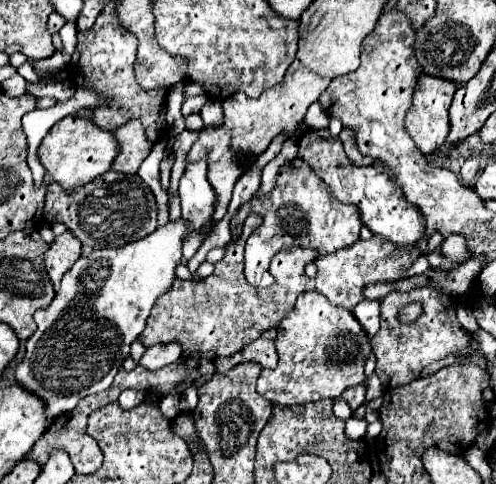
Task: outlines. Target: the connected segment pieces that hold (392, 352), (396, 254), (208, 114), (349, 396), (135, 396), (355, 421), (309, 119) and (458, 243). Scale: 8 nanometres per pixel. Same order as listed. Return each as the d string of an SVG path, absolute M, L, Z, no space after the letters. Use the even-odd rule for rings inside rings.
M414 288L414 292L392 292L380 302L380 330L370 342L372 352L376 354L378 378L382 380L384 388L396 388L412 382L424 366L442 360L448 354L466 352L470 334L460 326L456 318L454 298L442 296L442 292L434 292L432 288ZM410 300L420 300L424 306L424 314L412 324L400 324L398 310Z
M374 234L370 240L358 240L350 248L340 248L338 252L320 256L316 290L322 292L332 304L352 310L358 302L364 300L364 294L362 294L364 284L376 282L376 280L386 280L386 282L398 280L402 272L408 270L418 256L420 252L414 250L414 246L398 248L396 244L390 244L390 240L386 240L384 236Z
M210 100L202 106L200 110L200 116L204 120L206 126L216 126L216 124L222 124L222 108L218 104L218 100Z
M356 384L354 388L348 388L348 390L342 394L342 398L350 404L352 410L360 408L360 406L364 404L364 384Z
M124 390L124 392L120 394L120 398L118 398L118 404L120 404L122 408L134 408L134 406L138 406L142 400L144 400L144 392Z
M352 416L352 418L346 420L346 436L352 438L352 440L362 440L364 432L366 432L366 426L368 426L366 420L360 420L360 418Z
M318 101L310 105L307 110L304 122L314 129L325 129L328 128L329 116L322 110L322 107Z
M448 236L442 244L442 252L450 260L466 260L470 252L466 250L466 240L462 236Z

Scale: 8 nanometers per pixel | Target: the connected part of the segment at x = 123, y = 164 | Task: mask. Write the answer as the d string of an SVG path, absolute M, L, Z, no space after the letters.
M130 120L124 126L114 130L120 142L120 156L114 160L112 168L118 172L126 172L130 176L138 174L140 164L150 154L152 144L146 140L146 132L138 120Z

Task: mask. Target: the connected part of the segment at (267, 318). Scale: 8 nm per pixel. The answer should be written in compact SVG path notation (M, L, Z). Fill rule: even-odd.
M238 238L234 244L230 242L224 260L216 264L212 276L198 282L176 278L170 292L164 292L156 300L146 330L138 340L144 346L180 342L184 356L206 356L208 360L214 360L242 350L268 328L276 328L276 324L280 324L280 320L294 308L298 294L308 288L304 268L318 258L318 252L314 248L290 248L278 252L274 256L278 266L276 272L272 272L276 282L268 288L254 288L244 276L244 244L244 238Z

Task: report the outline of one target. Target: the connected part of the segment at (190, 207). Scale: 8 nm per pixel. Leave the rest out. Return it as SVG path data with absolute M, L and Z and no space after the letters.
M206 160L188 164L180 180L180 202L182 202L182 220L198 230L214 214L214 190L206 178Z

